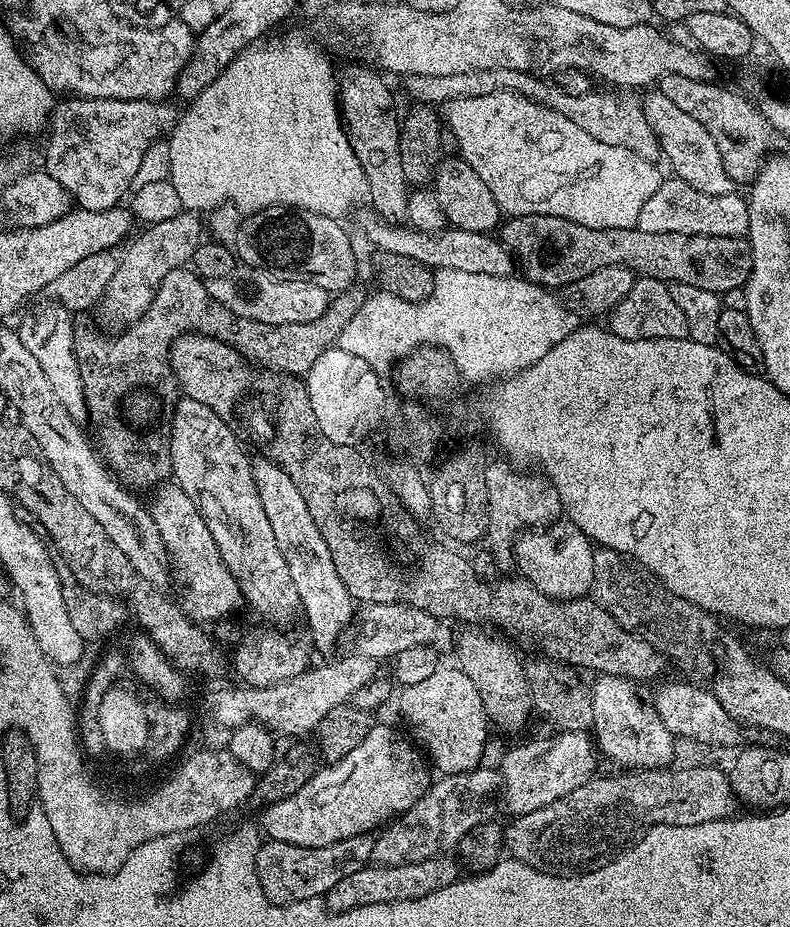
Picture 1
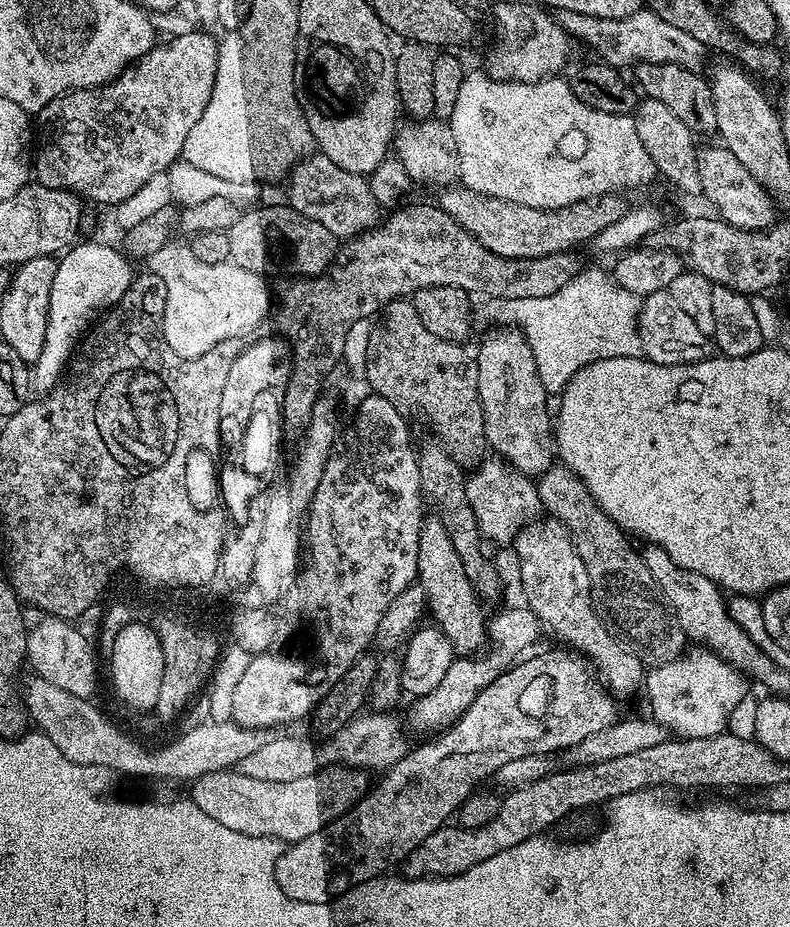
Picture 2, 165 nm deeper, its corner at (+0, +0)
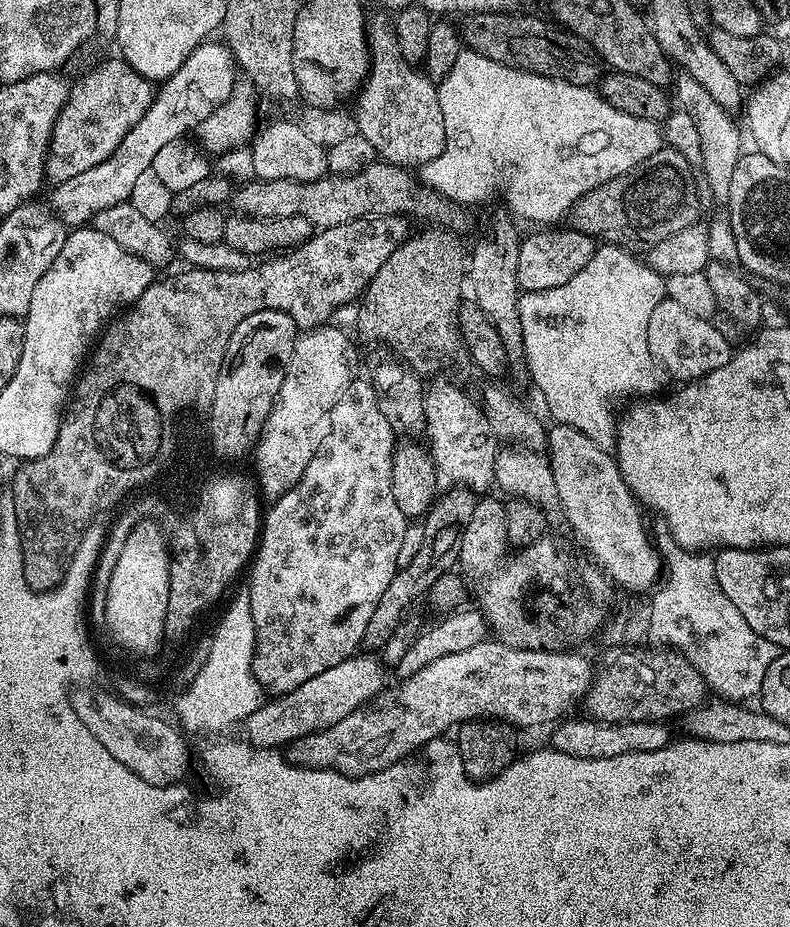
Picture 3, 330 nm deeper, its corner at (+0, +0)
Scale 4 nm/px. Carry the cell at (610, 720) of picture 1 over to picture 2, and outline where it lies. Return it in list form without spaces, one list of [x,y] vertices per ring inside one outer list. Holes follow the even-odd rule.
[[[536,518],[529,522],[521,532],[516,534],[514,549],[520,558],[520,588],[524,591],[523,603],[537,616],[541,625],[548,628],[573,653],[579,654],[588,661],[605,688],[617,698],[632,696],[641,691],[646,675],[645,661],[641,660],[629,645],[621,642],[596,613],[592,604],[590,590],[590,574],[586,566],[582,566],[582,558],[578,558],[578,550],[574,550],[572,537],[565,530],[560,520],[553,518]]]

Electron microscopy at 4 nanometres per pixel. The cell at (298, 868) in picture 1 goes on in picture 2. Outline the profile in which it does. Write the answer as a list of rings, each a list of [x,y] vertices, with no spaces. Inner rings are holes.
[[[560,650],[564,652],[540,652],[537,656],[521,659],[513,664],[507,672],[495,678],[489,685],[483,689],[474,698],[473,704],[461,714],[459,720],[450,728],[441,731],[435,738],[428,738],[425,744],[413,747],[407,754],[402,757],[398,763],[392,765],[383,773],[384,776],[380,781],[373,783],[368,791],[352,805],[348,811],[343,812],[337,820],[331,820],[326,827],[318,830],[318,834],[310,834],[310,838],[302,838],[301,840],[291,841],[281,851],[280,857],[276,860],[274,866],[274,878],[278,882],[278,886],[282,890],[282,894],[286,894],[290,898],[294,898],[298,902],[322,902],[327,904],[329,900],[341,896],[344,892],[350,891],[359,884],[367,884],[369,880],[373,880],[376,876],[383,876],[389,871],[391,864],[399,865],[404,857],[409,856],[420,843],[426,838],[430,838],[430,834],[434,834],[440,828],[445,827],[455,817],[456,811],[462,806],[462,802],[471,792],[477,791],[478,786],[484,779],[495,777],[497,770],[502,766],[506,766],[506,762],[511,762],[513,758],[526,758],[526,754],[557,754],[562,748],[570,750],[573,745],[582,742],[582,738],[590,738],[590,734],[598,734],[598,730],[606,730],[606,726],[610,726],[618,719],[616,712],[617,697],[613,696],[603,683],[598,679],[595,671],[590,667],[587,660],[579,654],[573,654],[568,650]]]

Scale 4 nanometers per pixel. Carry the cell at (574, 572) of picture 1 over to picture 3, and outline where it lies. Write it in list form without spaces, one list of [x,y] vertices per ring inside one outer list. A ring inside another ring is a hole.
[[[436,378],[431,381],[424,389],[424,405],[426,406],[426,436],[429,436],[432,439],[432,444],[430,443],[430,451],[432,453],[432,460],[436,463],[436,471],[439,473],[441,477],[449,476],[452,479],[451,483],[453,485],[468,488],[471,492],[477,494],[484,494],[488,487],[493,487],[495,478],[496,478],[496,455],[500,452],[501,445],[499,443],[496,444],[496,440],[498,441],[498,432],[497,429],[494,429],[490,426],[490,422],[488,421],[488,415],[485,414],[483,407],[479,403],[476,404],[471,400],[470,397],[467,396],[466,393],[463,392],[462,389],[459,388],[456,384],[451,384],[450,381],[444,380],[448,378]]]

